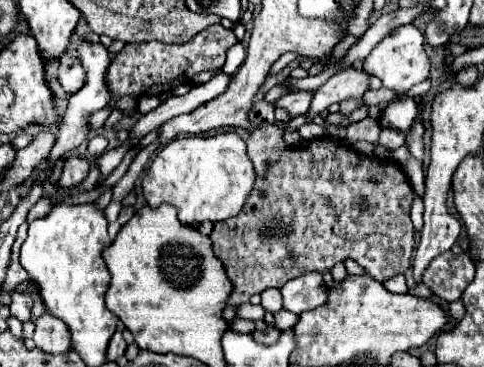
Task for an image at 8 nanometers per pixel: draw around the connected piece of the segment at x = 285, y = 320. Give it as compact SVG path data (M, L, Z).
M281 310L281 312L275 314L275 322L277 322L277 328L279 328L279 330L293 328L297 320L299 320L299 316L297 316L297 314L291 314L291 312L287 312L287 310Z

